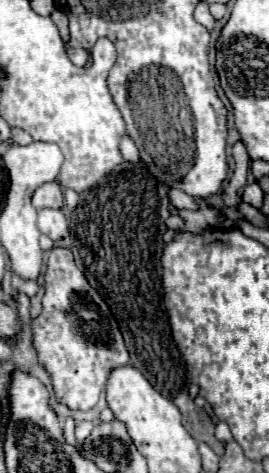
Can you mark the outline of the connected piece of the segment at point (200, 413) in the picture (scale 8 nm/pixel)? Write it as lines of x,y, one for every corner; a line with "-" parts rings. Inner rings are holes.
122,162
110,174
112,176
106,176
106,180
96,188
80,192
80,202
70,214
70,236
76,266
84,272
88,282
98,290
114,314
124,336
130,362
162,396
170,396
182,414
182,426
188,434
222,456
224,444
214,438
214,422
210,422
208,414
188,396
186,362
172,340
168,312
164,308
160,258
164,252
162,238
168,230
166,220
170,218
168,186
160,184
158,192
156,178
142,164
134,162

